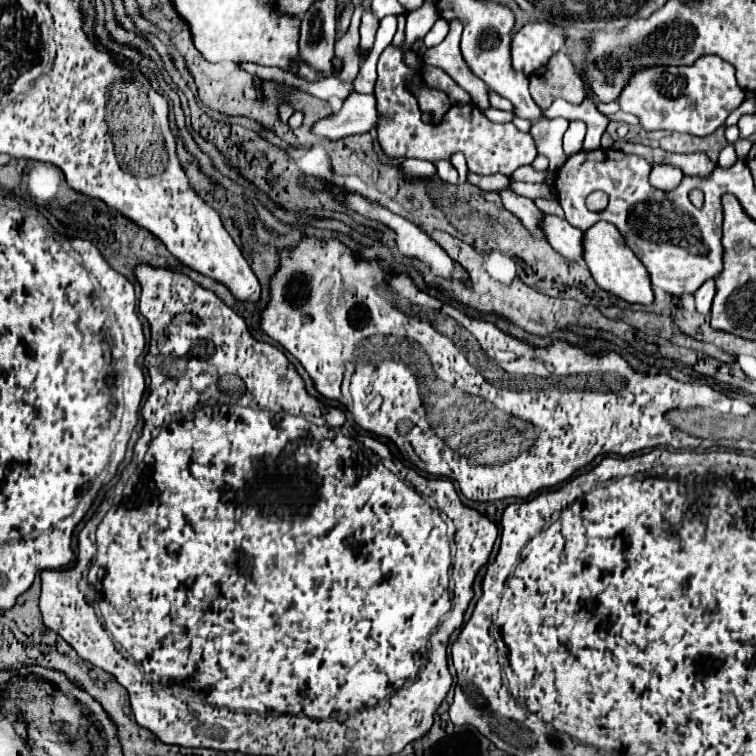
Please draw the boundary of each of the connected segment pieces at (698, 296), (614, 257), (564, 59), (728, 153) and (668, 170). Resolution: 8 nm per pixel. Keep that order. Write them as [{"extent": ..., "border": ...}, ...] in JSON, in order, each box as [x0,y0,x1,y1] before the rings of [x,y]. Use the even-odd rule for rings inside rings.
[{"extent":[695,281,715,315],"border":[[[707,281],[697,293],[695,293],[695,303],[697,303],[697,311],[709,315],[711,313],[711,303],[715,297],[715,283]]]},{"extent":[583,221,653,305],"border":[[[597,221],[587,231],[583,231],[583,261],[587,263],[595,283],[601,289],[605,289],[629,303],[641,303],[641,305],[653,303],[653,291],[649,285],[651,279],[647,275],[647,269],[643,267],[643,263],[639,263],[639,259],[633,255],[633,251],[625,245],[625,241],[615,225],[607,223],[607,221]]]},{"extent":[531,51,587,109],"border":[[[565,51],[555,53],[549,63],[531,75],[531,97],[541,107],[547,109],[555,99],[565,99],[569,103],[583,103],[587,97],[585,87]]]},{"extent":[717,145,737,167],"border":[[[733,145],[723,147],[723,149],[721,149],[721,153],[719,153],[719,161],[717,161],[717,165],[719,165],[719,167],[731,167],[735,161],[737,161],[735,147],[733,147]]]},{"extent":[651,165,683,191],"border":[[[657,165],[651,171],[651,185],[661,191],[671,191],[683,179],[683,171],[673,165]]]}]

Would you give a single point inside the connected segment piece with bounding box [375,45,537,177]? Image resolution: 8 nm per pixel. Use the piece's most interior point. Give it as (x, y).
(489, 148)

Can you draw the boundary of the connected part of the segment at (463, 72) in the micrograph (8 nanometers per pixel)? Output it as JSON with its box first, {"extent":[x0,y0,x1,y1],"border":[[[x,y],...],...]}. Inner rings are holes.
{"extent":[423,19,491,109],"border":[[[455,19],[449,23],[449,35],[443,39],[443,43],[439,43],[437,47],[431,47],[425,51],[423,59],[425,63],[429,65],[435,65],[439,69],[443,69],[447,75],[451,75],[451,79],[463,87],[471,97],[473,97],[473,103],[479,107],[479,109],[489,109],[491,103],[489,103],[489,95],[487,95],[487,85],[473,75],[473,71],[469,71],[467,63],[461,59],[461,49],[459,49],[459,41],[461,41],[461,23]]]}

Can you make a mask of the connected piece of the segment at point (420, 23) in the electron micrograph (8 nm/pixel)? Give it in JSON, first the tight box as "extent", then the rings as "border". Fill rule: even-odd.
{"extent":[405,1,437,47],"border":[[[425,1],[423,7],[411,11],[407,15],[407,27],[405,27],[405,33],[407,33],[407,41],[405,41],[405,47],[411,47],[415,43],[415,39],[423,37],[431,27],[433,23],[437,21],[437,11],[435,11],[435,5]]]}

